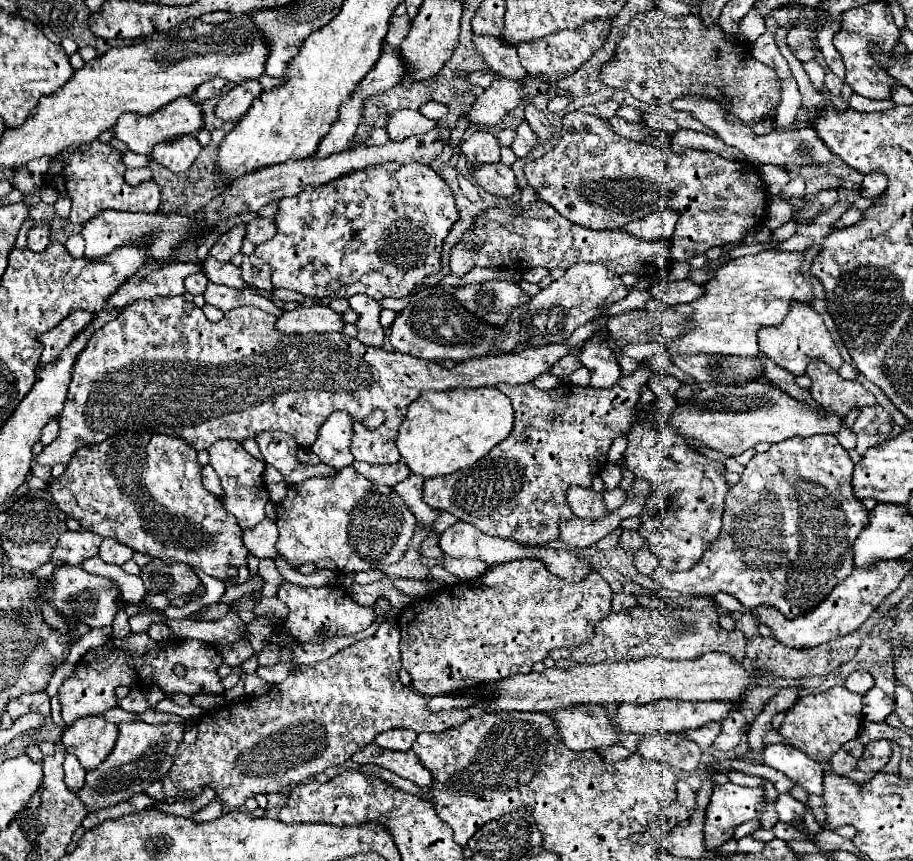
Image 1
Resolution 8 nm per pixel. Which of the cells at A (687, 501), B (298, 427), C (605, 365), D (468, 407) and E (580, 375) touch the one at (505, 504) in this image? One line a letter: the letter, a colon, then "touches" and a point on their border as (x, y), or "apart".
A: touches (631, 429)
B: touches (513, 384)
C: touches (606, 387)
D: touches (494, 446)
E: touches (577, 385)

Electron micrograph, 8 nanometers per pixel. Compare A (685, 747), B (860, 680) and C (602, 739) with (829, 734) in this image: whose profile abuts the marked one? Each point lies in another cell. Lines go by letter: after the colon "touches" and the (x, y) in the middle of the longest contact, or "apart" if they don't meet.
A: apart
B: touches (852, 690)
C: apart

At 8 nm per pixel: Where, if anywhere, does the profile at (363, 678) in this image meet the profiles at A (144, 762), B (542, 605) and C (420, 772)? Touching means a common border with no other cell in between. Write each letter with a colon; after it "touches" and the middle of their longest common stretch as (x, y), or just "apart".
A: touches (172, 757)
B: touches (399, 644)
C: touches (361, 748)

